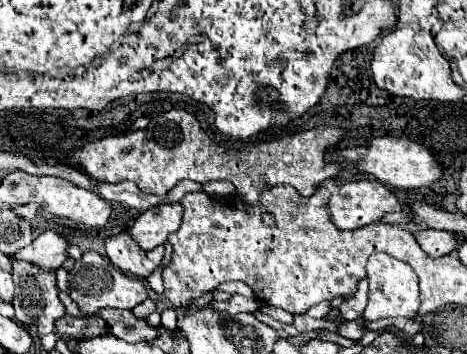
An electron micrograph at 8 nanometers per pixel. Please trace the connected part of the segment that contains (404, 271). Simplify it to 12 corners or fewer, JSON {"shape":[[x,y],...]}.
{"shape":[[374,253],[366,321],[416,317],[418,277],[408,263]]}

